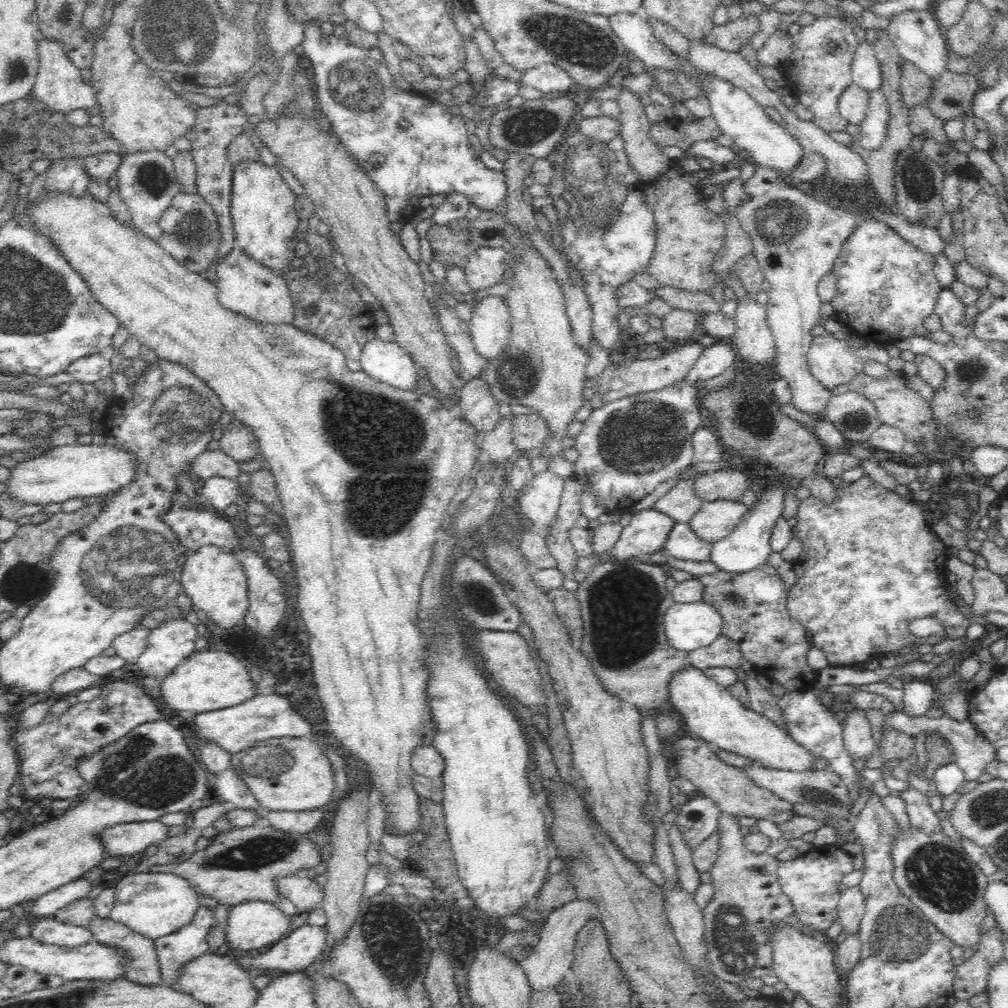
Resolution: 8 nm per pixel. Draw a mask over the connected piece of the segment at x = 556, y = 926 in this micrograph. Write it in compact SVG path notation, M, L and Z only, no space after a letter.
M576 898L574 902L562 906L547 917L545 925L541 927L541 932L538 934L539 940L534 950L525 959L518 962L526 973L529 985L533 990L546 990L546 988L560 985L564 974L573 965L578 933L588 921L591 921L592 918L598 918L598 908L592 902Z

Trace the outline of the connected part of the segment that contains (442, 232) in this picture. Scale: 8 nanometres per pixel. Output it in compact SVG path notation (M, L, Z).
M467 219L454 220L450 224L434 223L426 232L433 260L440 262L446 270L460 268L464 271L469 256L479 247L471 241Z

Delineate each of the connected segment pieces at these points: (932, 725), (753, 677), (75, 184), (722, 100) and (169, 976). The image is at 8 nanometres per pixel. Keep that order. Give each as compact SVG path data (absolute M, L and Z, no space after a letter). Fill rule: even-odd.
M896 711L895 713L889 713L883 722L883 728L895 728L896 730L901 730L909 735L916 735L918 732L936 732L940 734L943 738L951 744L951 749L956 750L953 758L953 763L955 763L963 772L964 777L968 781L975 781L986 771L990 762L994 762L998 759L998 751L996 751L996 746L994 746L977 728L971 724L969 719L966 720L954 720L948 715L944 715L944 718L929 718L926 716L908 716L906 713Z
M744 660L742 664L742 670L746 672L745 687L747 688L748 697L751 703L751 710L756 711L766 717L766 719L772 721L774 725L778 726L784 733L788 733L789 728L784 711L778 704L779 697L773 696L773 694L764 690L762 686L757 682L757 674L750 665L750 662Z
M68 158L53 162L52 168L45 174L40 174L34 182L29 185L30 194L28 201L32 203L43 193L50 192L72 192L78 197L86 195L89 184L89 175L86 171L84 158Z
M710 77L711 81L707 84L707 99L721 134L732 139L732 148L738 153L744 152L752 163L770 168L784 179L790 178L806 158L806 152L797 139L782 125L770 119L764 113L764 108L754 102L745 90L732 86L718 77Z
M200 906L186 926L155 942L163 984L178 990L173 980L178 975L180 966L208 952L207 938L216 926L215 911Z

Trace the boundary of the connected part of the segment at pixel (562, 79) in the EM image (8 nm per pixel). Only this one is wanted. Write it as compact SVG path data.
M542 65L538 68L527 70L521 81L542 92L542 94L560 94L564 96L570 86L572 85L572 79L568 76L568 73L558 68L556 65Z

